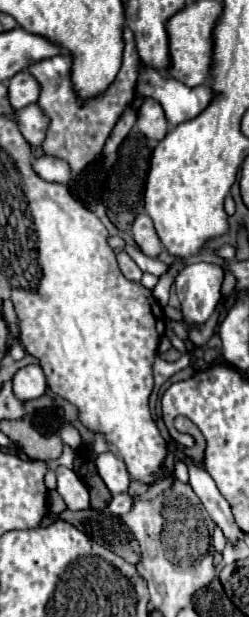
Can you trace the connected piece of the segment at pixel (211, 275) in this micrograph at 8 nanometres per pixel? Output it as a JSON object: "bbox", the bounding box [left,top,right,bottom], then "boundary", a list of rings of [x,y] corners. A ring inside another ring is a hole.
{"bbox":[169,264,223,340],"boundary":[[[187,264],[175,278],[177,296],[181,300],[183,322],[169,322],[173,332],[187,340],[187,328],[209,320],[219,304],[223,268],[217,264]]]}

